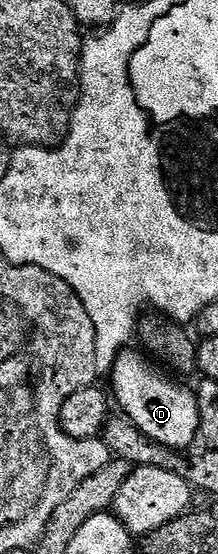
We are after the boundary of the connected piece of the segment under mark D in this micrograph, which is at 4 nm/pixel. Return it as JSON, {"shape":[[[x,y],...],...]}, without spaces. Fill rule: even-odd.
{"shape":[[[123,350],[115,358],[111,379],[112,395],[122,413],[129,417],[131,423],[139,426],[147,438],[174,450],[189,450],[193,439],[198,439],[201,431],[199,406],[196,395],[181,384],[176,384],[144,351],[129,352]]]}

